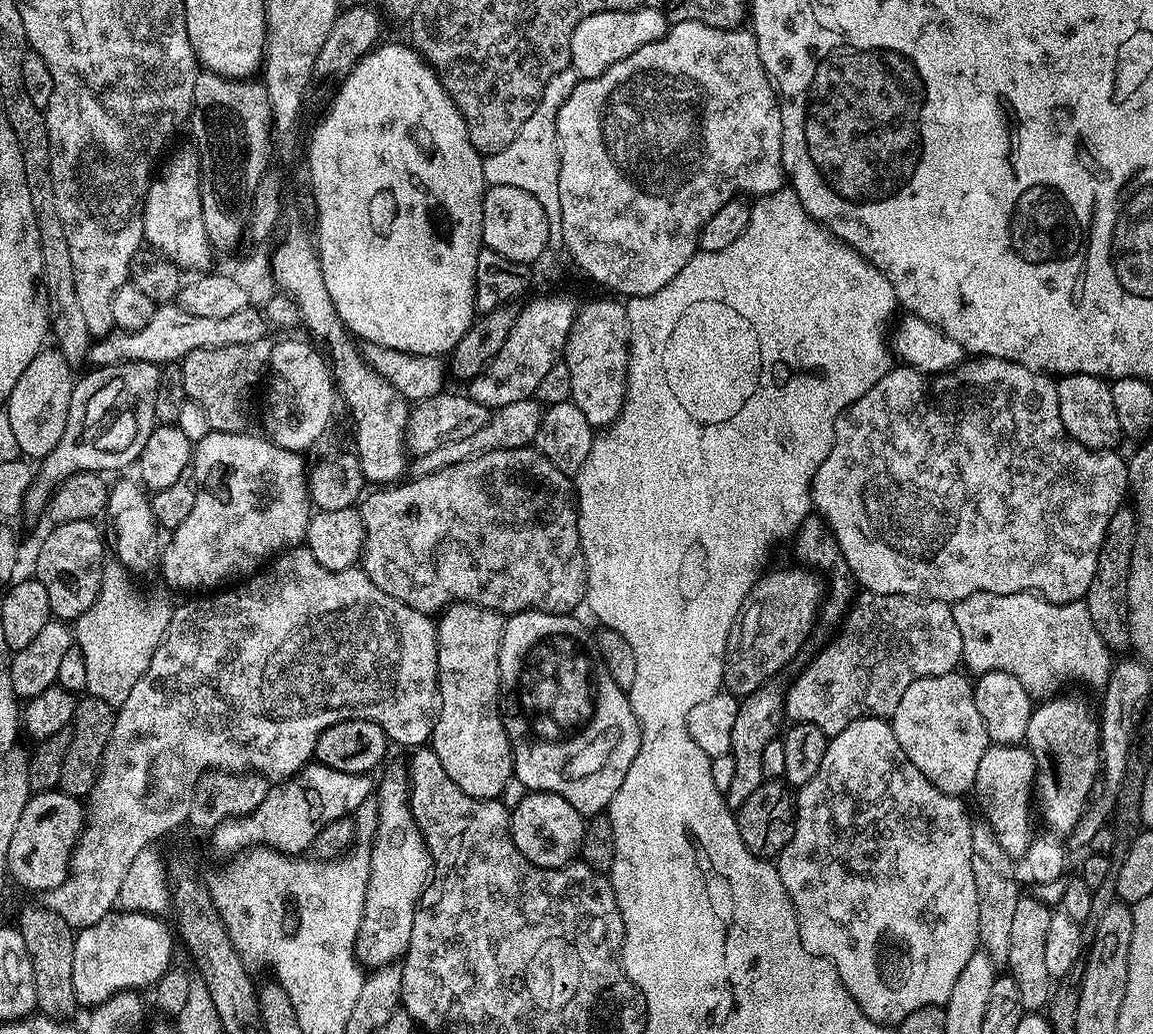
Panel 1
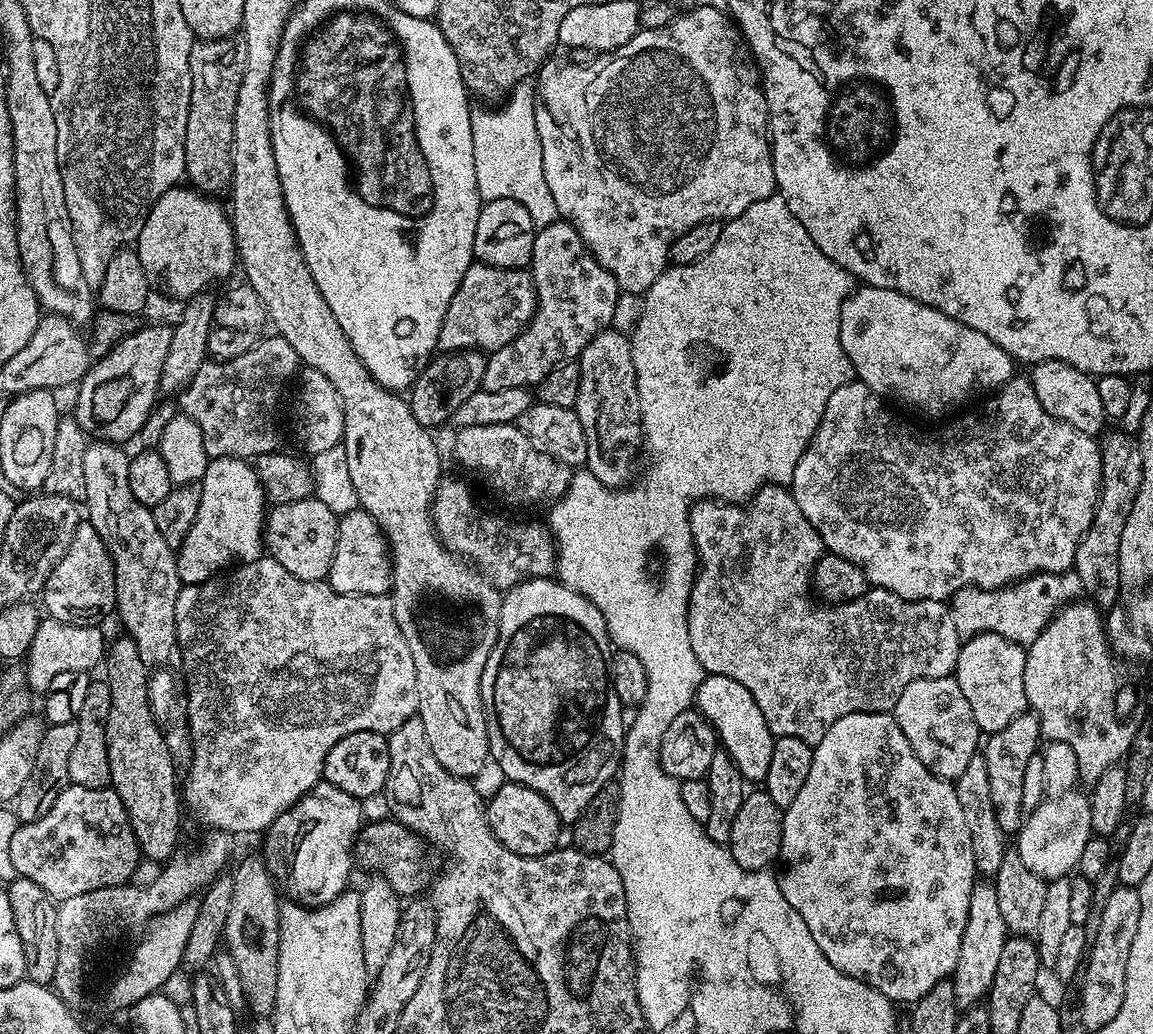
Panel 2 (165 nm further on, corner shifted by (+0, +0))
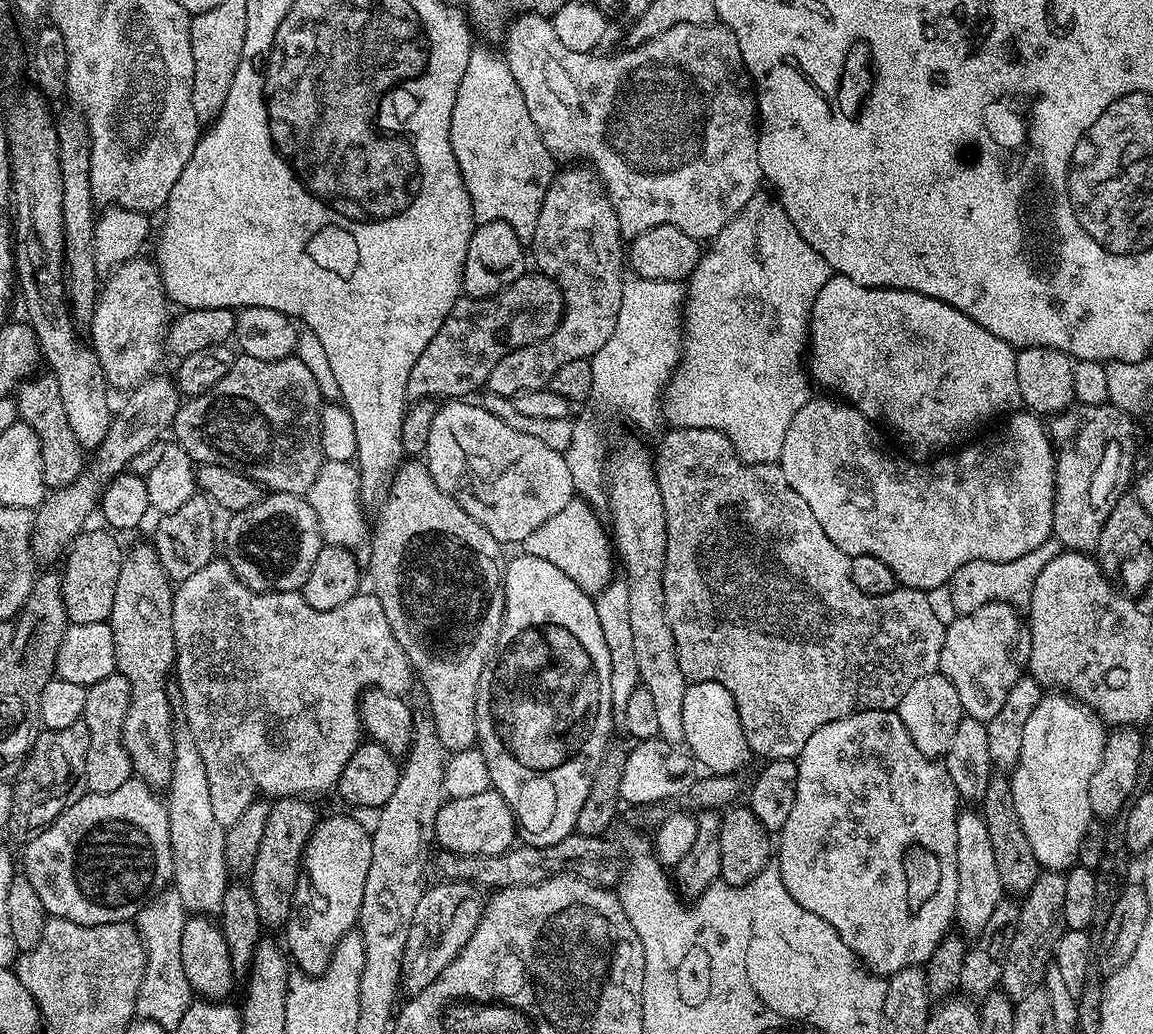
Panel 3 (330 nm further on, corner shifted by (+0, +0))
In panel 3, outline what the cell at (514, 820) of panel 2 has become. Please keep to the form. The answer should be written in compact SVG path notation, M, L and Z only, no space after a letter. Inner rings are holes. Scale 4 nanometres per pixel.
M495 790L474 794L470 798L448 798L438 810L434 840L441 844L439 847L443 851L459 856L502 854L517 843L516 817Z

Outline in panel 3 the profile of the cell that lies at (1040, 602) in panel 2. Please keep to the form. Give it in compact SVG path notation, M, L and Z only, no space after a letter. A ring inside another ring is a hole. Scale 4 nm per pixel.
M1049 538L1036 550L1030 550L1028 554L1020 558L975 560L966 562L966 566L958 566L958 570L954 570L952 579L947 583L950 594L954 594L954 606L957 613L973 612L978 610L978 606L997 602L1010 604L1017 610L1027 609L1038 574L1042 574L1046 562L1050 562L1061 550L1060 543L1054 538Z

